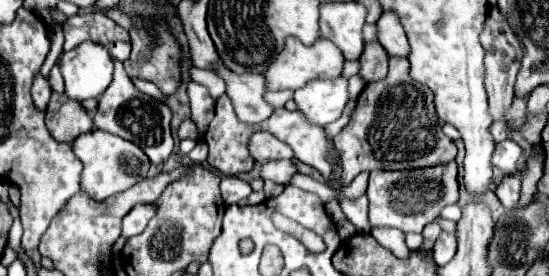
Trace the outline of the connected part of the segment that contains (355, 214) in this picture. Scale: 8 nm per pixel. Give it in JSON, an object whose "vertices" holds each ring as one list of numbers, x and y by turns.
{"vertices":[[362,195,358,199,342,197,340,199,340,207,342,207,344,215,356,225,356,231,370,233,370,223,368,223,368,197,366,195]]}

